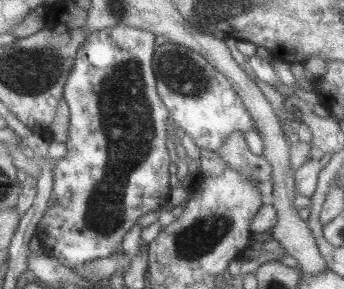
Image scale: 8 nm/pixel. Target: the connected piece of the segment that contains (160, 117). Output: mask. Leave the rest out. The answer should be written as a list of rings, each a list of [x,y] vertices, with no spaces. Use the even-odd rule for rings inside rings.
[[[117,24],[113,27],[107,27],[100,29],[99,31],[92,31],[87,38],[85,38],[85,41],[78,46],[77,55],[75,56],[75,59],[73,60],[73,67],[71,68],[71,71],[68,73],[68,77],[65,80],[64,88],[62,97],[66,101],[66,105],[68,107],[69,111],[69,136],[68,140],[65,142],[67,154],[62,159],[59,159],[56,161],[55,165],[51,165],[51,168],[53,168],[53,183],[52,183],[52,193],[51,193],[51,199],[53,201],[52,207],[47,207],[47,210],[44,213],[44,216],[39,220],[39,223],[36,225],[36,232],[34,233],[35,237],[38,238],[38,241],[40,243],[40,246],[43,249],[43,254],[54,257],[57,261],[59,261],[59,264],[61,264],[64,267],[68,267],[69,269],[75,269],[75,267],[79,267],[79,265],[83,265],[83,263],[87,263],[87,261],[93,261],[93,259],[99,259],[101,257],[109,257],[111,253],[115,253],[114,251],[121,252],[122,247],[121,242],[123,239],[123,236],[125,235],[125,232],[137,222],[137,218],[141,217],[141,215],[149,213],[149,212],[159,212],[161,209],[163,210],[163,205],[165,205],[165,202],[168,201],[169,193],[171,187],[169,186],[169,173],[168,173],[168,166],[170,165],[169,162],[169,155],[167,152],[167,149],[165,147],[166,138],[168,137],[168,134],[166,133],[165,128],[170,123],[169,115],[167,108],[164,106],[164,103],[161,101],[161,98],[158,96],[157,90],[156,90],[156,81],[155,81],[155,74],[153,73],[152,68],[152,57],[154,49],[156,48],[156,45],[153,43],[155,41],[155,35],[151,33],[150,31],[145,31],[143,29],[137,29],[135,27],[129,27],[127,25],[121,25]]]

